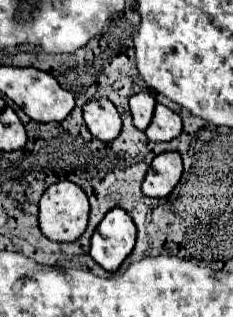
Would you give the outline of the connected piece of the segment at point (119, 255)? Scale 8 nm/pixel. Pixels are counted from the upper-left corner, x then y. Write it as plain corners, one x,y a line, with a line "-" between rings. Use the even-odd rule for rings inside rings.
110,210
92,236
90,256
108,272
116,272
136,244
136,226
122,210

